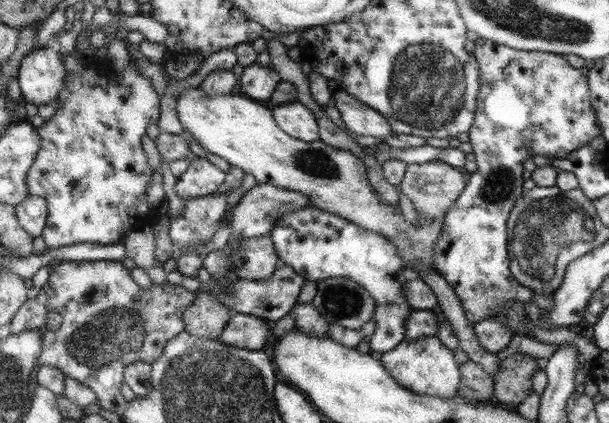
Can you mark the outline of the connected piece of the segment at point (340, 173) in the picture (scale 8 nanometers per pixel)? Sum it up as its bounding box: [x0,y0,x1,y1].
[176,85,443,268]

